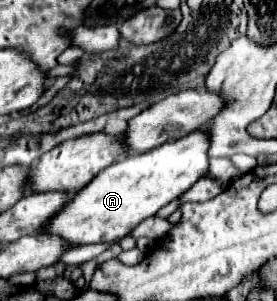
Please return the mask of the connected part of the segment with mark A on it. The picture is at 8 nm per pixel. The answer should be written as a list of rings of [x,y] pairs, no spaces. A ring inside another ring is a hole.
[[[202,128],[152,148],[152,152],[128,156],[102,170],[88,186],[76,192],[66,208],[58,212],[58,216],[54,216],[54,220],[50,220],[50,224],[46,224],[42,230],[58,232],[58,236],[70,240],[74,246],[124,238],[142,220],[154,216],[168,202],[180,198],[188,188],[208,174],[208,150],[210,132]]]

